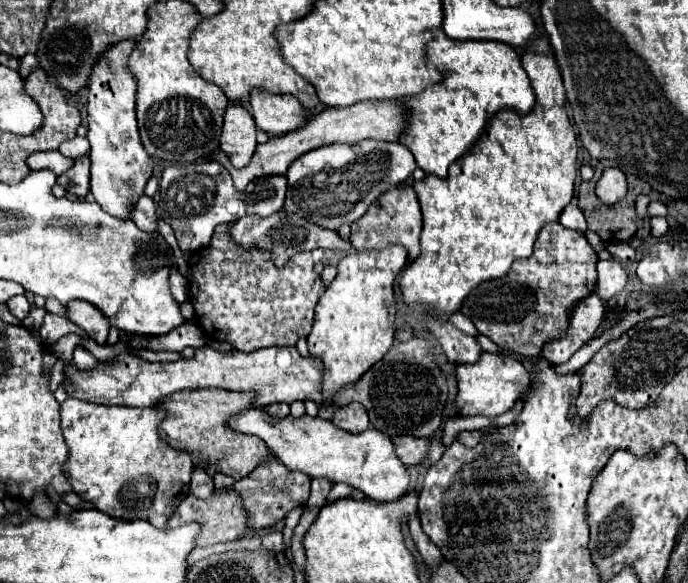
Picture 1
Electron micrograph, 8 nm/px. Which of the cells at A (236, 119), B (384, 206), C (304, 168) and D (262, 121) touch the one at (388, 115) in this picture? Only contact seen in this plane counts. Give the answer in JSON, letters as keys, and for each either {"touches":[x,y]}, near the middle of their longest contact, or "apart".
{"A":{"touches":[245,165]},"B":"apart","C":{"touches":[339,143]},"D":{"touches":[294,130]}}

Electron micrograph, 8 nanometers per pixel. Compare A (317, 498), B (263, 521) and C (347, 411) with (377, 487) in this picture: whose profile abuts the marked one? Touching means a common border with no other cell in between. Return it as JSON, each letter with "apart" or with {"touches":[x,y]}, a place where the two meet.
{"A":{"touches":[324,477]},"B":{"touches":[291,469]},"C":{"touches":[346,430]}}

